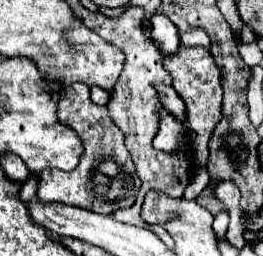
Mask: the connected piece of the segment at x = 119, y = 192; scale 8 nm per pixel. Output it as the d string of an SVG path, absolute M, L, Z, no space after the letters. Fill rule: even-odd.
M73 82L65 86L59 92L59 108L57 108L57 118L73 128L77 136L83 142L83 154L81 154L81 164L71 170L55 170L55 168L45 168L39 172L39 186L37 186L37 198L41 202L61 202L61 204L71 204L79 208L87 208L99 214L113 214L115 210L123 206L131 206L137 198L139 192L139 176L133 170L131 154L127 152L123 144L123 132L111 122L107 108L97 106L89 98L89 86L83 82ZM103 162L113 162L115 170L105 172Z

